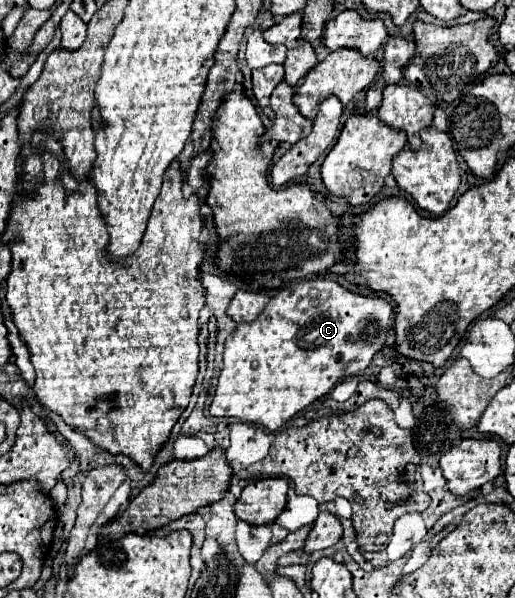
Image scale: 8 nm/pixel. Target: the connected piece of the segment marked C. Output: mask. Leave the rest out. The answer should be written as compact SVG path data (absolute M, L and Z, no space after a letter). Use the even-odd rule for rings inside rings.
M311 279L311 281L289 283L285 289L281 289L277 293L277 297L271 297L271 301L267 303L267 307L263 309L263 313L259 313L259 317L255 321L251 321L251 323L239 323L237 329L227 337L227 341L225 341L225 353L223 353L223 369L221 369L221 375L219 375L219 381L217 381L217 389L215 389L215 395L213 395L209 413L213 417L235 417L235 419L241 419L241 421L247 421L247 423L257 423L257 425L263 425L265 429L269 429L273 433L283 423L287 423L295 413L299 413L301 409L305 409L307 405L311 405L319 397L327 395L339 381L343 381L345 377L359 375L363 369L367 369L371 365L373 355L385 345L387 331L391 329L391 325L393 325L393 307L385 299L363 297L363 295L351 293L351 291L343 289L339 283L327 281L327 279Z

